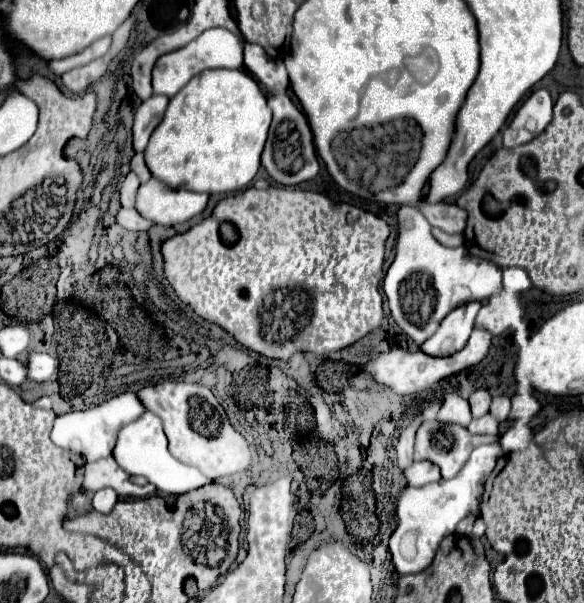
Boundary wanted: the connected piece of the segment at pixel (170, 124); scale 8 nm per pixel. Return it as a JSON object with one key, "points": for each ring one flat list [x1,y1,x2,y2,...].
{"points":[[227,68,205,70,171,98,145,150,145,162,151,174,171,188,207,194,243,190,259,172,271,116,267,98,249,74]]}

